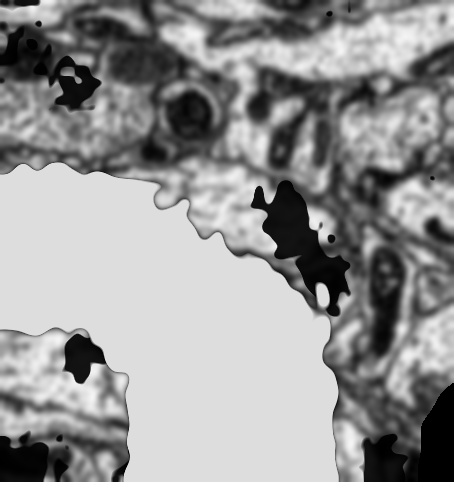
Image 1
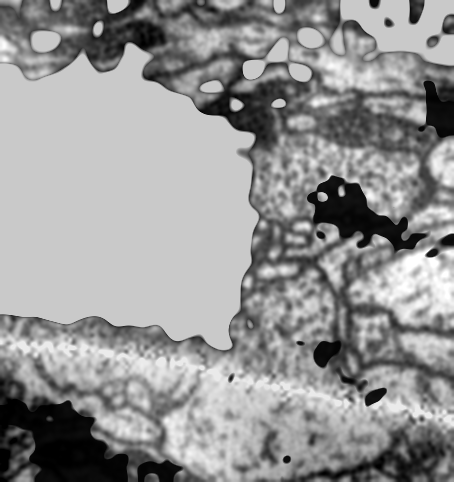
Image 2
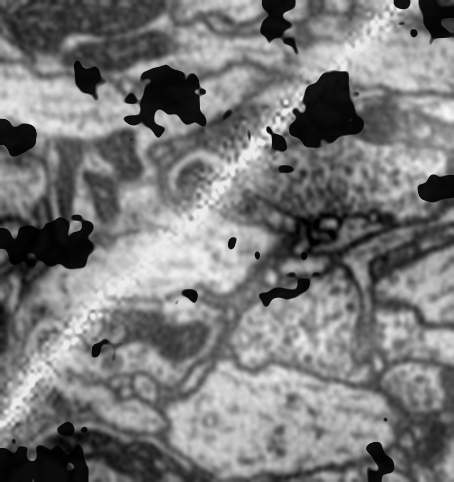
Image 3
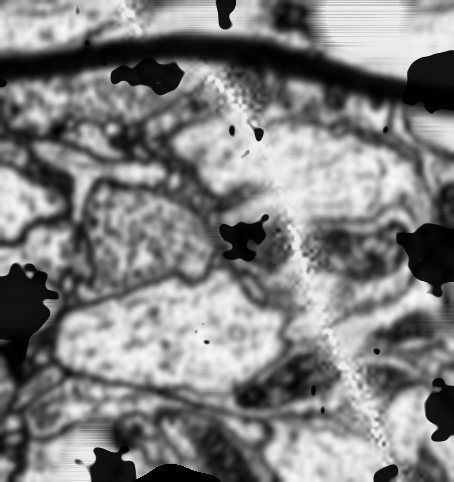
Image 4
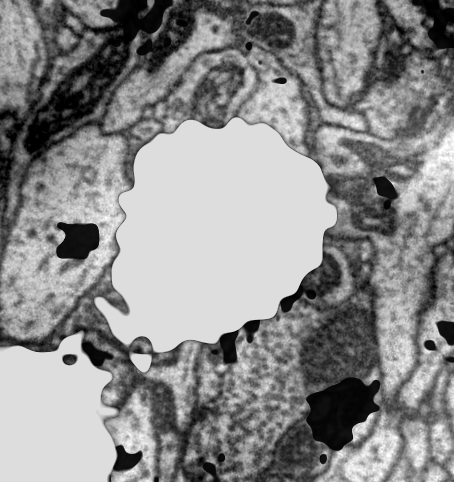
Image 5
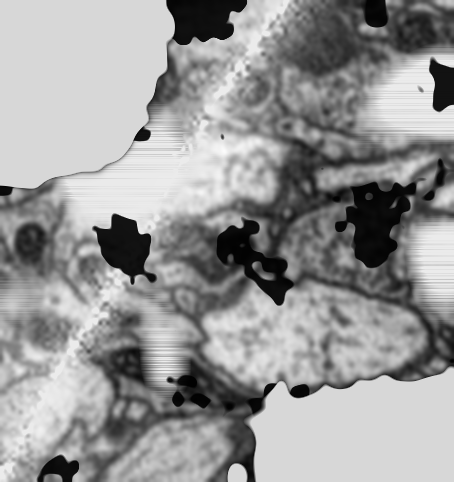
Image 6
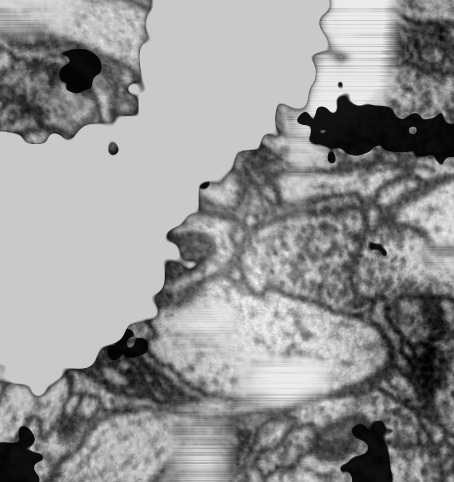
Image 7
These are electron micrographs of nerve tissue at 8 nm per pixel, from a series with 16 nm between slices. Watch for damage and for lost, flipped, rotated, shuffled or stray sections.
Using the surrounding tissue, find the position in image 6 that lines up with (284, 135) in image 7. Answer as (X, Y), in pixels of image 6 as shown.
(319, 129)

